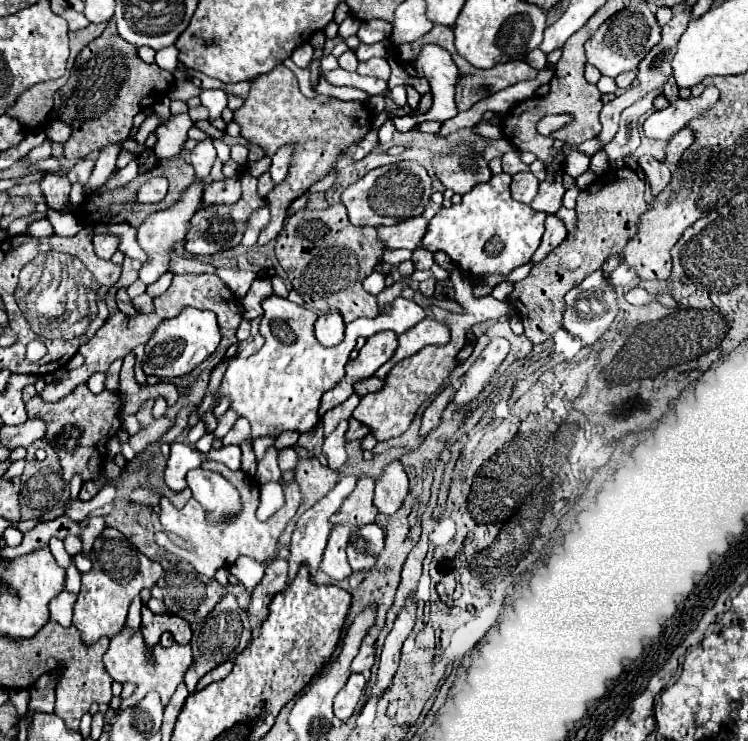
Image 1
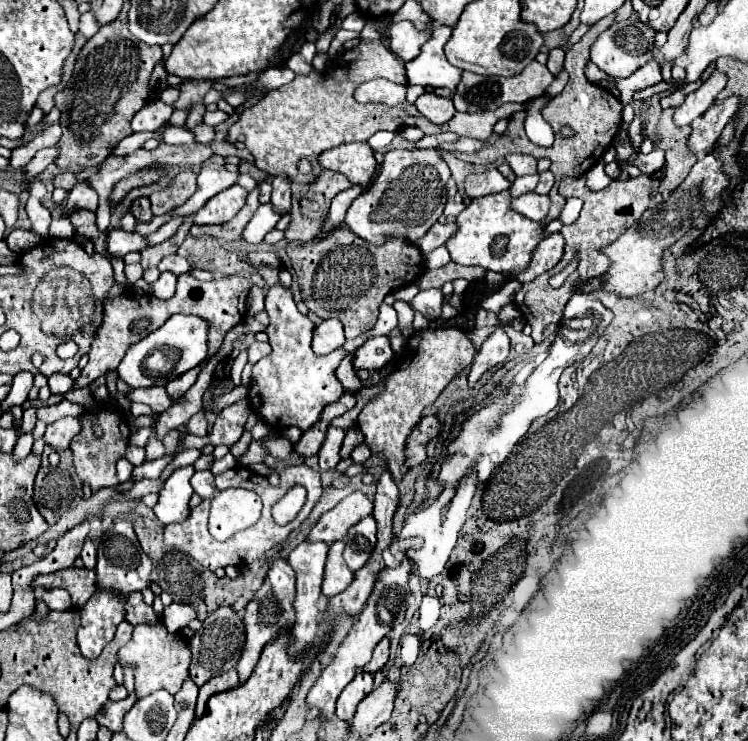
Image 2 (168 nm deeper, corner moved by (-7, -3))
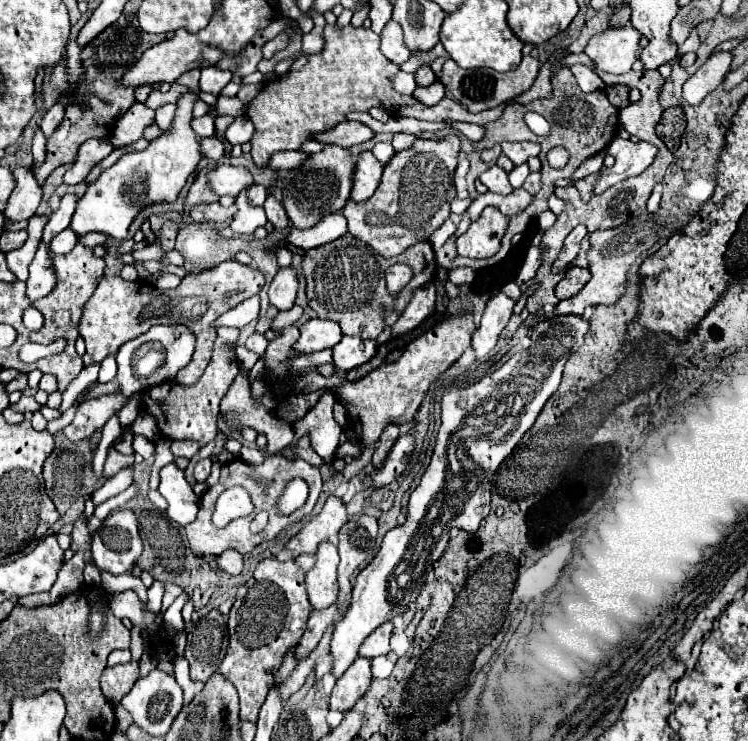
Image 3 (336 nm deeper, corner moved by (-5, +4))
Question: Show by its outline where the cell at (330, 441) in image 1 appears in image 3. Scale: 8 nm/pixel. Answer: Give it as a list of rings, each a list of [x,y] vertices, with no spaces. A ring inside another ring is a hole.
[[[325,392],[321,400],[305,414],[305,418],[297,420],[293,424],[295,428],[295,442],[309,432],[311,438],[311,448],[327,462],[333,462],[335,450],[339,446],[339,436],[341,436],[341,426],[333,420],[333,404],[335,396]]]

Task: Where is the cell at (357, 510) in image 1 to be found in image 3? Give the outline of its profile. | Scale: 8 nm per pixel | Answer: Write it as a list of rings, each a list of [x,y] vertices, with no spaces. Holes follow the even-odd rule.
[[[329,496],[323,510],[317,516],[313,516],[287,542],[287,548],[293,552],[293,556],[297,556],[297,554],[315,554],[317,546],[321,542],[329,540],[331,536],[339,534],[339,530],[345,522],[349,522],[349,512],[347,512],[345,502],[337,496]]]

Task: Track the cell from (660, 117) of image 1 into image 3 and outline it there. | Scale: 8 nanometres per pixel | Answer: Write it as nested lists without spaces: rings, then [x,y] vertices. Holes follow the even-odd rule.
[[[715,52],[711,58],[683,84],[683,100],[689,106],[697,106],[707,94],[711,94],[729,72],[731,52]]]

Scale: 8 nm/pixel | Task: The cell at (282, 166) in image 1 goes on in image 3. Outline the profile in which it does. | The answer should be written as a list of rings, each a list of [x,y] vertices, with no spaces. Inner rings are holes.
[[[269,192],[263,208],[265,208],[265,212],[267,212],[269,222],[273,222],[275,228],[285,228],[285,226],[289,224],[289,218],[287,218],[287,214],[285,214],[285,208],[283,208],[283,204],[275,198],[273,192]]]

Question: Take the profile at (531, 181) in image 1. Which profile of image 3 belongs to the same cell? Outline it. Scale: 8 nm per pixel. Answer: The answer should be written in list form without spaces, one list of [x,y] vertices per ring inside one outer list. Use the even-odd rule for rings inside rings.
[[[521,164],[521,166],[515,166],[515,168],[509,172],[509,182],[511,182],[513,188],[521,188],[527,176],[529,176],[529,166],[527,166],[527,164]]]

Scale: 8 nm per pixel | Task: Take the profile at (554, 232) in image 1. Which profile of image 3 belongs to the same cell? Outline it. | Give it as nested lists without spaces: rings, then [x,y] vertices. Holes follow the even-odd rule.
[[[541,244],[527,248],[523,266],[521,266],[521,270],[519,270],[519,274],[517,274],[517,280],[515,280],[517,284],[523,284],[523,282],[527,282],[527,280],[533,278],[533,274],[535,274],[535,272],[539,270],[539,266],[541,266],[543,252],[545,252],[545,246],[541,246]]]

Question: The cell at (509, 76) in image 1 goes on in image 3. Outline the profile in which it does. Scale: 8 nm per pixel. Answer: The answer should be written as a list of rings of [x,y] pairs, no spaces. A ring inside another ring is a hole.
[[[529,54],[523,56],[523,62],[521,62],[515,70],[511,70],[511,72],[507,72],[507,74],[501,74],[501,72],[491,70],[491,68],[463,70],[455,60],[449,58],[449,60],[443,64],[441,82],[443,82],[443,86],[447,88],[447,90],[445,90],[447,98],[457,100],[457,102],[463,104],[469,112],[483,112],[483,110],[493,108],[493,106],[497,106],[497,104],[501,104],[501,102],[511,102],[511,100],[515,100],[517,96],[521,96],[523,92],[527,92],[527,90],[533,86],[537,74],[539,74],[539,60],[533,58],[533,56],[529,56]]]

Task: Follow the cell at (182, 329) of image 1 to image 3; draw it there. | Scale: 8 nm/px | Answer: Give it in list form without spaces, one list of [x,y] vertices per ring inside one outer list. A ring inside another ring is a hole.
[[[159,324],[159,326],[149,328],[143,336],[137,336],[137,338],[129,340],[129,344],[123,344],[119,348],[117,356],[115,356],[117,358],[117,382],[121,384],[123,396],[129,398],[135,392],[147,392],[149,388],[153,388],[157,384],[173,380],[177,376],[177,372],[191,362],[193,352],[195,352],[195,334],[187,326],[183,326],[183,324],[167,324],[167,326]]]

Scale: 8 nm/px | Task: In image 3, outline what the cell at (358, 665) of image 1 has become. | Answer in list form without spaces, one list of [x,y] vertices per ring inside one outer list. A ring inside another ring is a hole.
[[[383,624],[381,628],[377,628],[373,632],[373,636],[369,636],[369,640],[365,640],[365,644],[359,648],[359,656],[363,658],[375,658],[375,656],[383,656],[383,654],[389,654],[391,648],[389,648],[389,636],[391,636],[391,630],[393,630],[393,624]]]

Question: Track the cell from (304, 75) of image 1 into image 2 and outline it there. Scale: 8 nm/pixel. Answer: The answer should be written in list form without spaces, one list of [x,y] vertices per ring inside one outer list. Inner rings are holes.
[[[295,53],[287,63],[285,63],[291,71],[295,71],[295,73],[301,73],[301,75],[307,75],[313,70],[313,67],[303,59],[303,55],[299,55],[299,53]]]

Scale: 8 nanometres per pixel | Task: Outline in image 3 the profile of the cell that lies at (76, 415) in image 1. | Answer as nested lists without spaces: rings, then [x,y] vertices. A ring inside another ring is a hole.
[[[109,446],[109,450],[107,450],[107,460],[105,460],[105,464],[103,464],[103,476],[109,478],[109,476],[117,474],[121,468],[125,468],[125,466],[129,466],[129,464],[133,464],[133,456],[125,456],[125,454],[121,454],[115,446]]]

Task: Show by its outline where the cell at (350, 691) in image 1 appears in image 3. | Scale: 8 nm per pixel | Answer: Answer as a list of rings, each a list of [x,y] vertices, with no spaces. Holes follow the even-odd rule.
[[[357,658],[347,672],[337,680],[331,692],[331,710],[347,712],[365,694],[371,684],[371,662],[367,658]]]

